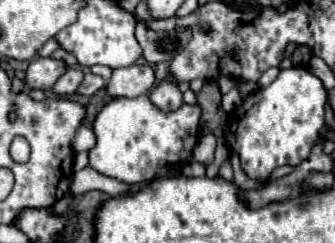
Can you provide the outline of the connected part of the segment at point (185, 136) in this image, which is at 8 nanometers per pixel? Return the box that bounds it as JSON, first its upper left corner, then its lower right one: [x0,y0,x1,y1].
[88,95,198,185]

